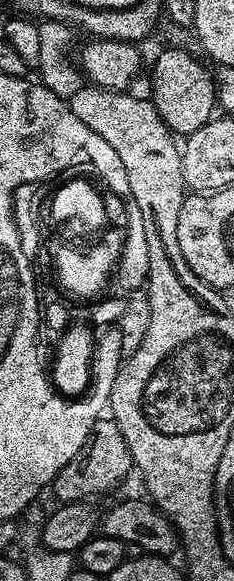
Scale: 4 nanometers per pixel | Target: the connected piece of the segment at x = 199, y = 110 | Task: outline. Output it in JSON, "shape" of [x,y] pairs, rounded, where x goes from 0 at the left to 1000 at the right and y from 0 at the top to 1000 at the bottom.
{"shape":[[[718,83],[658,107],[641,169],[731,229],[791,234],[910,201],[927,184],[927,143],[910,126],[889,126],[812,91],[769,83]]]}

